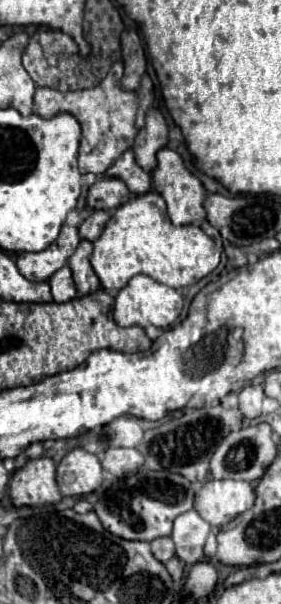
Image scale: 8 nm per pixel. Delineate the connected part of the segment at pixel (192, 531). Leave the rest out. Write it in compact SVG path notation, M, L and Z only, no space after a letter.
M194 509L176 517L170 535L176 545L176 557L180 557L186 565L194 565L196 561L202 561L208 533L210 533L210 525Z

